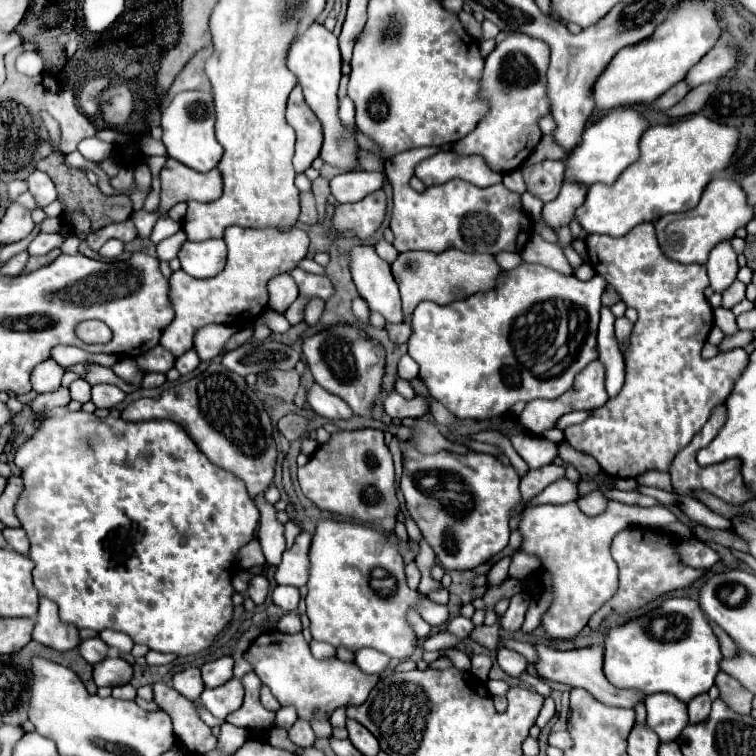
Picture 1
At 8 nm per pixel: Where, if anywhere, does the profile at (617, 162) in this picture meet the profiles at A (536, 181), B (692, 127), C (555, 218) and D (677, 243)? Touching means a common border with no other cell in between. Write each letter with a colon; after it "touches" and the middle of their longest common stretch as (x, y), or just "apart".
A: touches (563, 170)
B: touches (625, 168)
C: touches (575, 183)
D: apart

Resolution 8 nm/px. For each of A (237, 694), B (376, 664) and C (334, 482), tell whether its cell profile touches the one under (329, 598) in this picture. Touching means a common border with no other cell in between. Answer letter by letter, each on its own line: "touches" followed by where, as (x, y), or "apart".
A: apart
B: touches (373, 649)
C: touches (372, 525)

